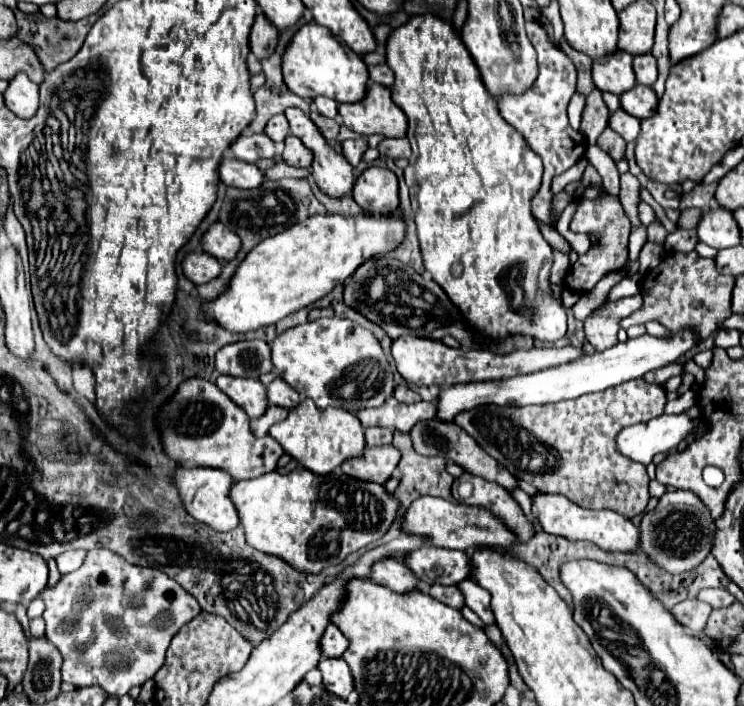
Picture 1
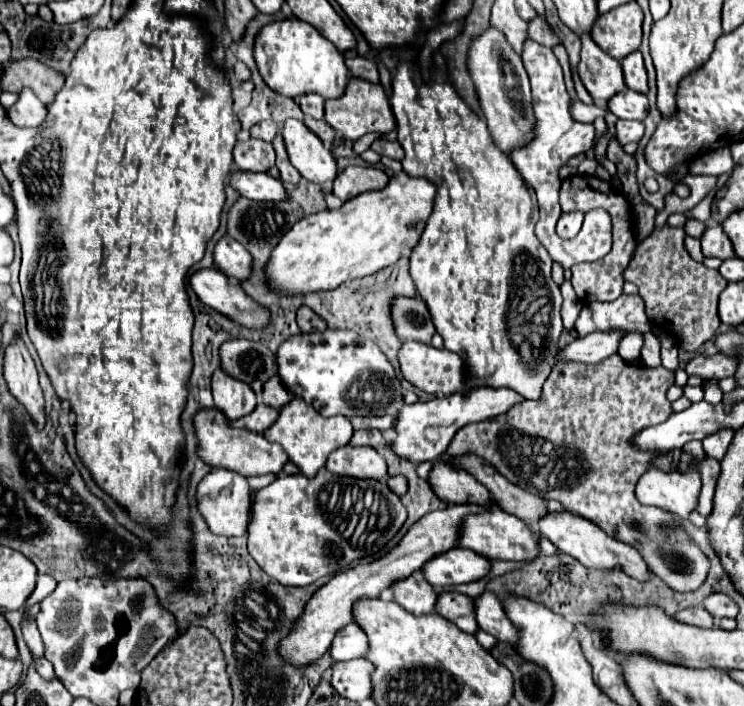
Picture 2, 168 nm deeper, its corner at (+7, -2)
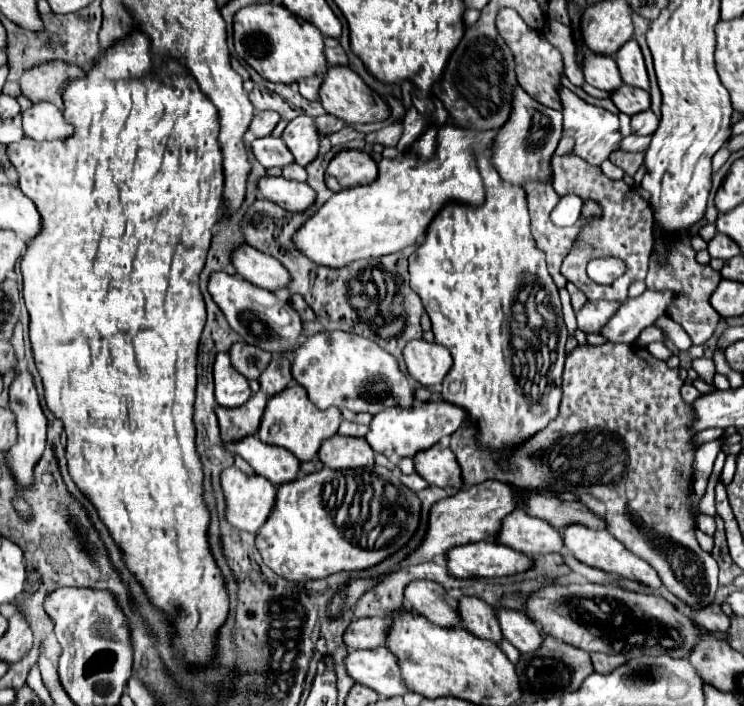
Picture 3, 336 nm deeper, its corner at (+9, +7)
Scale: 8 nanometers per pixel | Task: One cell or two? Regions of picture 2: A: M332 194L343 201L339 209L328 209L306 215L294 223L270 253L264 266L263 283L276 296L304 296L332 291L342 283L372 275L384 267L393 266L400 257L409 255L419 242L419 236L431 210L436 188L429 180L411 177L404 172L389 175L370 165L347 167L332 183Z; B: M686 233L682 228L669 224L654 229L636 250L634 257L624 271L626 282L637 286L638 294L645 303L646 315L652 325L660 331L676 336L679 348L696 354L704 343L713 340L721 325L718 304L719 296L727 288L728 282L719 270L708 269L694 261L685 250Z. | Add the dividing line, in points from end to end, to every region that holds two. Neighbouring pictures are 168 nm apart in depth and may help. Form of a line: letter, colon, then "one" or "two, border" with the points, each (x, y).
A: two, border (391, 175), (383, 188), (357, 194), (343, 203)
B: one

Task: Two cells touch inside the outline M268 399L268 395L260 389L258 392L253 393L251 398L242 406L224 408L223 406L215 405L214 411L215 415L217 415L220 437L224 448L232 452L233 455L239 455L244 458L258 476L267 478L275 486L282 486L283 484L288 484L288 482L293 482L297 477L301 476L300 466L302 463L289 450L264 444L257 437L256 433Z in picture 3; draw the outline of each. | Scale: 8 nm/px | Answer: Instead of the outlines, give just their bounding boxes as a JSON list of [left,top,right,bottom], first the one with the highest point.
[[214,389,268,445],[224,435,302,486]]

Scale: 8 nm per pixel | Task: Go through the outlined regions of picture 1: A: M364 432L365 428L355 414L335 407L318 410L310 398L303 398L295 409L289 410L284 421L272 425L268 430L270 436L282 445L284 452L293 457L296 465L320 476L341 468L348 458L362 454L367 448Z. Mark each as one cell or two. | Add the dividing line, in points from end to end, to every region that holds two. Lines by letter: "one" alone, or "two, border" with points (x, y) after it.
A: one

